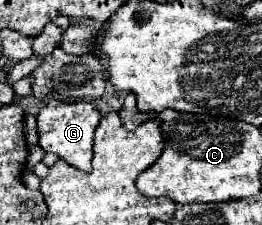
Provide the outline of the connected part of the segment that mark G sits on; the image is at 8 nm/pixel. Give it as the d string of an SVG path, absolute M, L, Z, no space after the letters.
M50 99L46 107L42 107L38 115L38 145L46 153L56 153L68 165L90 171L92 169L92 149L94 149L94 131L100 123L100 113L92 103L62 103L58 99Z

